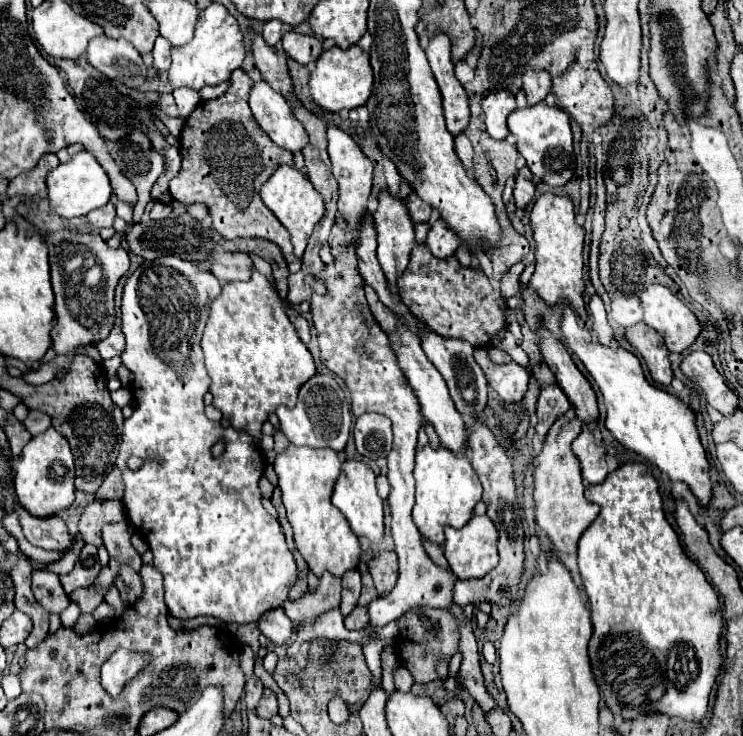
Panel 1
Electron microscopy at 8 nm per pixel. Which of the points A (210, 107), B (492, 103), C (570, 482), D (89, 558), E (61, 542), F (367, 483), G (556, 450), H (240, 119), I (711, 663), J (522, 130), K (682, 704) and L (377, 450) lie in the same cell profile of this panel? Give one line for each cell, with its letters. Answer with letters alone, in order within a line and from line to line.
A H
B
C G
D
E
F
I K
J
L

